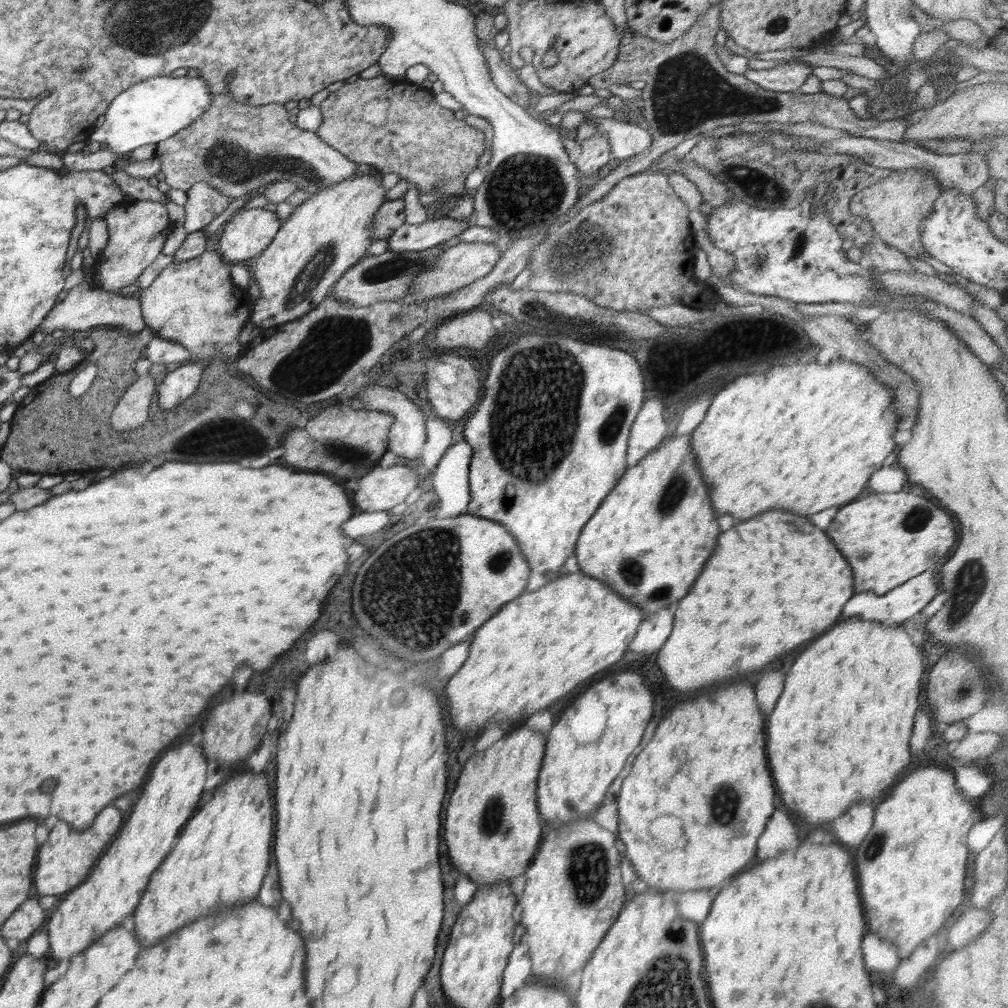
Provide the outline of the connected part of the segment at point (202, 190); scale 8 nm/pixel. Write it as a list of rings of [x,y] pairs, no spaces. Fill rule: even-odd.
[[[196,182],[187,190],[184,229],[187,233],[204,230],[231,203],[230,197],[206,182]]]

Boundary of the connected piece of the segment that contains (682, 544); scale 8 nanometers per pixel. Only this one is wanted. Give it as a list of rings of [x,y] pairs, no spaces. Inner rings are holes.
[[[671,431],[668,436],[664,438],[664,441],[657,446],[656,450],[653,450],[652,453],[644,457],[636,466],[628,468],[622,475],[622,478],[618,480],[616,486],[608,493],[606,499],[601,502],[598,510],[596,510],[584,525],[578,537],[575,551],[573,552],[577,558],[579,570],[583,574],[606,582],[607,585],[610,586],[612,590],[615,590],[622,598],[626,598],[628,602],[639,606],[646,617],[656,614],[658,610],[662,610],[665,606],[676,604],[680,598],[684,598],[684,594],[688,594],[688,590],[692,588],[692,582],[700,576],[700,572],[702,572],[702,568],[704,568],[704,562],[712,556],[712,550],[714,550],[716,540],[718,540],[718,534],[720,534],[720,528],[718,528],[718,522],[716,522],[716,514],[714,514],[712,508],[710,508],[708,488],[702,484],[700,471],[696,470],[697,462],[694,462],[694,460],[696,460],[696,455],[693,454],[690,442],[692,442],[692,433],[682,435],[682,437],[674,437]]]

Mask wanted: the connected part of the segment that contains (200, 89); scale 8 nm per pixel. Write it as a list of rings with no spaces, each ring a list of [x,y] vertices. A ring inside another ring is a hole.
[[[166,75],[148,78],[116,96],[87,142],[106,142],[118,156],[145,144],[157,144],[200,118],[209,109],[212,98],[201,77],[172,78]]]

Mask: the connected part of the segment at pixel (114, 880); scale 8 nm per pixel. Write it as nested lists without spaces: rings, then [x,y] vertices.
[[[182,742],[168,750],[160,762],[152,770],[152,780],[146,782],[142,796],[138,804],[134,806],[134,812],[128,815],[120,836],[108,847],[107,853],[100,858],[96,870],[92,871],[91,877],[80,886],[80,890],[72,890],[72,894],[66,896],[66,900],[60,902],[60,906],[48,920],[49,951],[48,955],[57,962],[70,962],[72,957],[83,953],[88,946],[94,945],[100,937],[108,931],[116,929],[116,926],[126,923],[139,907],[139,901],[146,890],[152,873],[160,866],[160,863],[168,856],[175,846],[176,840],[183,830],[183,826],[195,813],[200,802],[200,796],[206,784],[206,758],[202,754],[200,746],[192,746],[190,742]]]

